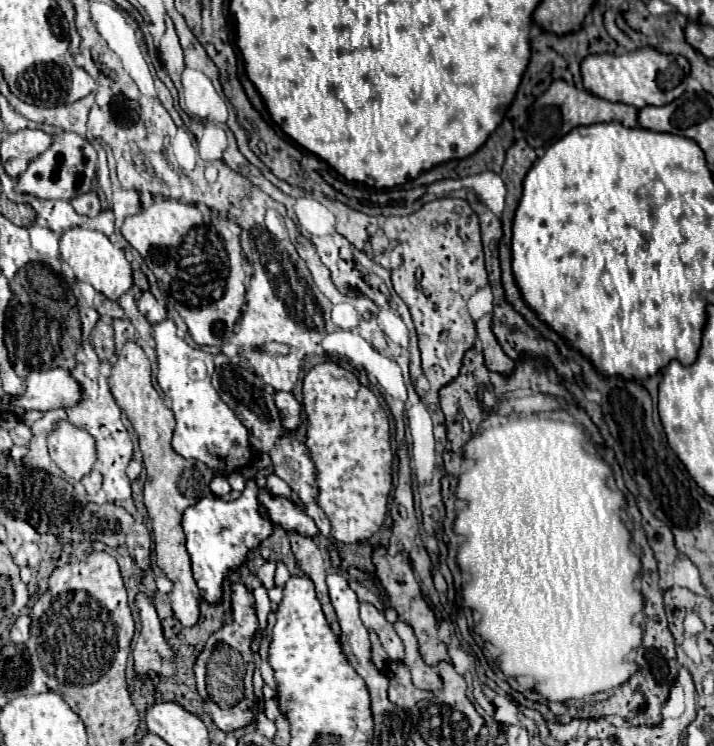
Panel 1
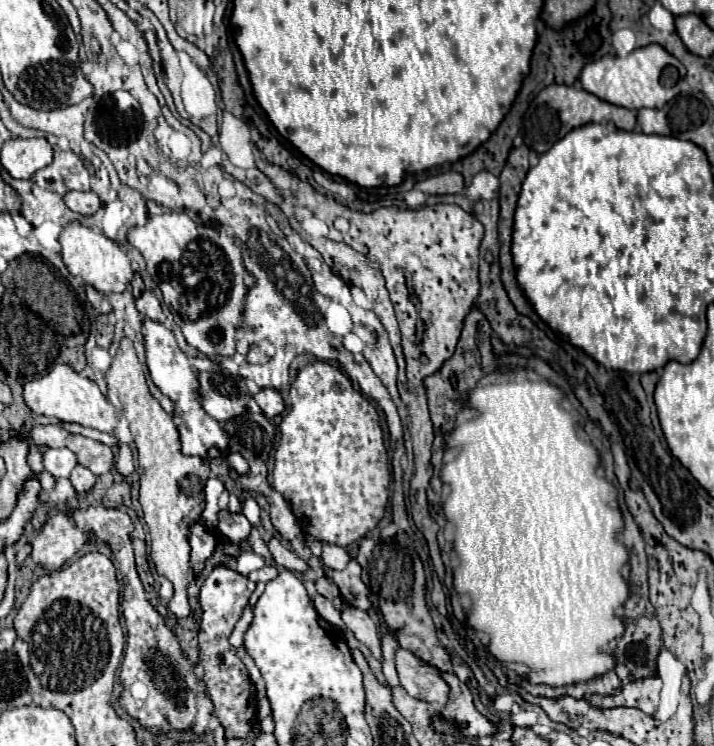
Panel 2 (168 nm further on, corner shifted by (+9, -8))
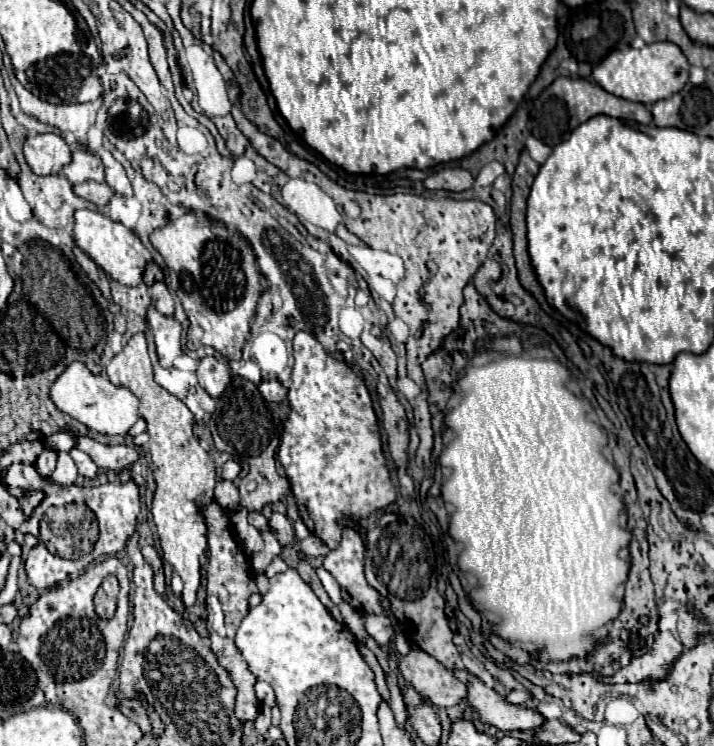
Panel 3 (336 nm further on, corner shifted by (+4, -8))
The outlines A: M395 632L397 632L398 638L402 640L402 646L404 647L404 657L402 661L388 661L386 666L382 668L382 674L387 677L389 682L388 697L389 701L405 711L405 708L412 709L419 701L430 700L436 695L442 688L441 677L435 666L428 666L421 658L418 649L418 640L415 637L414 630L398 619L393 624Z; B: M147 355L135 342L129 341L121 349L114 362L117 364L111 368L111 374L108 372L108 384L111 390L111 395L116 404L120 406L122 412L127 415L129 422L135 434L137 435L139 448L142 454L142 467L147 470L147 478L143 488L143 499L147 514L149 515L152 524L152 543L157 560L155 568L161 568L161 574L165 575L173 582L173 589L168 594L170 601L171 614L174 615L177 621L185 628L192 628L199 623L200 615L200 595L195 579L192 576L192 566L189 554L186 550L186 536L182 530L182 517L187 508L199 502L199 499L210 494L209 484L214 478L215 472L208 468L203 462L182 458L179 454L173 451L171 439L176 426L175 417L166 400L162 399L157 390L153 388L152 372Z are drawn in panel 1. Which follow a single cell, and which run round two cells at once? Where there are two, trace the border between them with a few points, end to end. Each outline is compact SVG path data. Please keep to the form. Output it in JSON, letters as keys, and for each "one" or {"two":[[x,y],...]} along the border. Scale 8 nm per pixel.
{"A":{"two":[[403,661],[408,668],[412,682],[417,687],[427,689],[434,694]]},"B":"one"}

